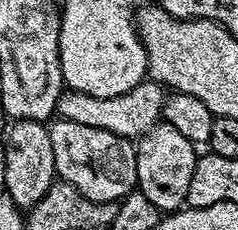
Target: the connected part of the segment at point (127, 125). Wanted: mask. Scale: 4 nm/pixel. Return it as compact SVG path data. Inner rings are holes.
M143 79L132 91L111 97L93 97L75 89L63 91L56 113L64 121L84 123L84 127L100 127L100 131L112 131L114 135L137 139L159 124L163 100L163 86L153 79Z

